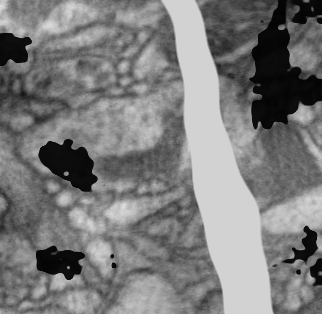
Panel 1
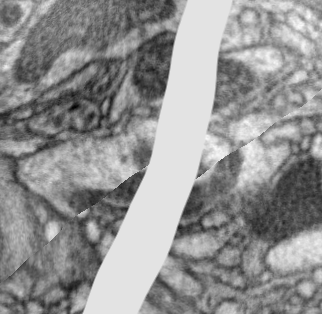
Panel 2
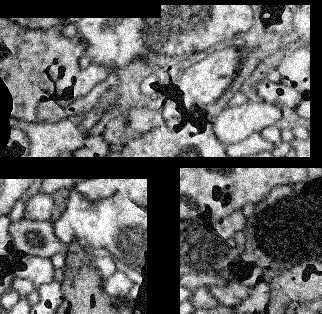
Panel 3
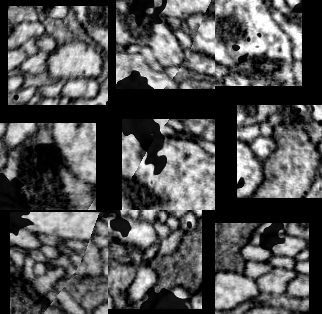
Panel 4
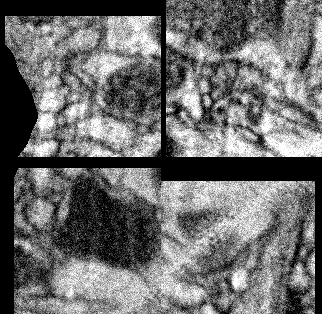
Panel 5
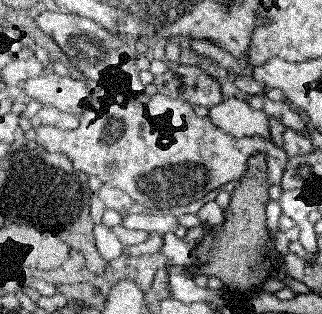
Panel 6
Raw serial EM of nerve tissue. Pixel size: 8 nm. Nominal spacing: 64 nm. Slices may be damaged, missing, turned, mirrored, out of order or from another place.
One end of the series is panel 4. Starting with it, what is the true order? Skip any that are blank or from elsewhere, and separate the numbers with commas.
4, 1, 2, 5, 6, 3

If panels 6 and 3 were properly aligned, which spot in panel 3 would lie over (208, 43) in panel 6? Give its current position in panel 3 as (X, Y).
(114, 80)

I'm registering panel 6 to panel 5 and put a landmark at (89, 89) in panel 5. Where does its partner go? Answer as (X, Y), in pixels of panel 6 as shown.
(30, 47)

